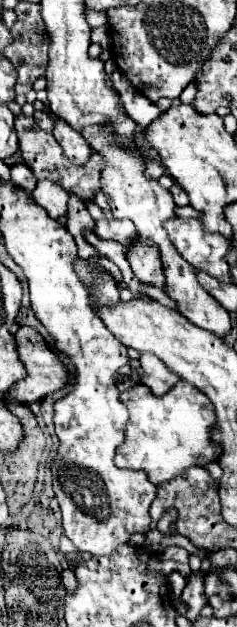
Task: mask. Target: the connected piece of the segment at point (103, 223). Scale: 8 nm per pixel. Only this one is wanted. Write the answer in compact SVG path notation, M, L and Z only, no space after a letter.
M100 218L94 224L94 234L106 240L120 240L124 246L130 244L130 240L136 236L136 228L128 220L108 220Z

